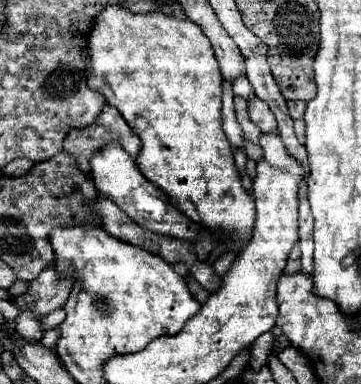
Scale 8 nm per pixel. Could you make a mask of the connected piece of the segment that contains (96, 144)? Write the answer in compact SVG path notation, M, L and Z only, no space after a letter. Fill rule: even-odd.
M105 105L101 115L93 121L93 125L81 129L81 131L71 131L65 141L63 141L63 151L71 153L79 165L79 171L89 175L89 161L93 153L97 153L101 147L105 147L111 141L119 141L119 145L135 159L141 141L139 137L131 131L131 127L125 123L119 111L113 107Z

